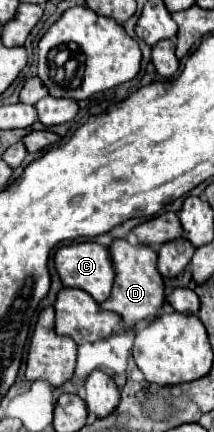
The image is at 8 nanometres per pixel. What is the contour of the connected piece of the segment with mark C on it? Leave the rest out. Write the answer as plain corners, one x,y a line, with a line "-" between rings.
74,242
68,246
60,246
54,254
54,266
64,288
82,288
96,302
104,302
110,296
114,282
114,268
110,264
110,254
106,246
98,242

